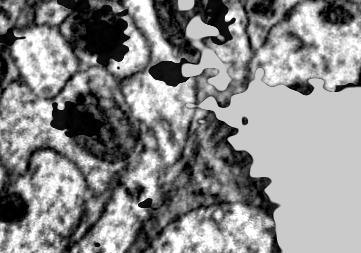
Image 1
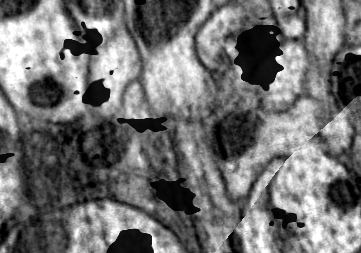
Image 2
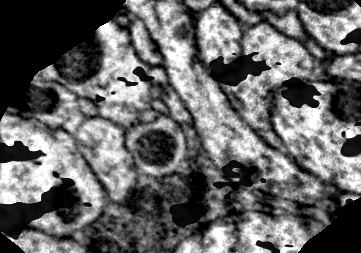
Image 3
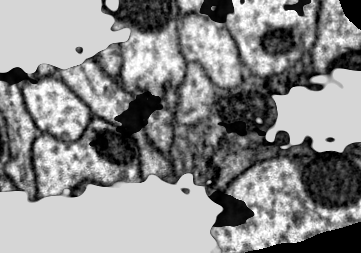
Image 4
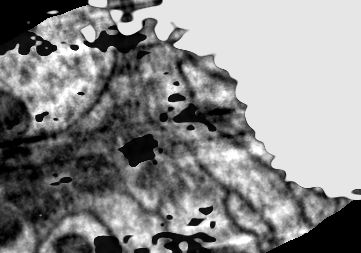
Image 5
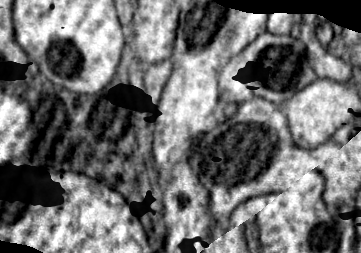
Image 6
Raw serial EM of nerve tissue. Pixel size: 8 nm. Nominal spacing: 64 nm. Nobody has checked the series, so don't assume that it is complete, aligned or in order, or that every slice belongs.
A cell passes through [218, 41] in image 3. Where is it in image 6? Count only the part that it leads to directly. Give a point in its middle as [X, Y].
[315, 114]

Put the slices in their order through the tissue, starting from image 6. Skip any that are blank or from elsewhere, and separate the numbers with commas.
6, 1, 2, 4, 5, 3

